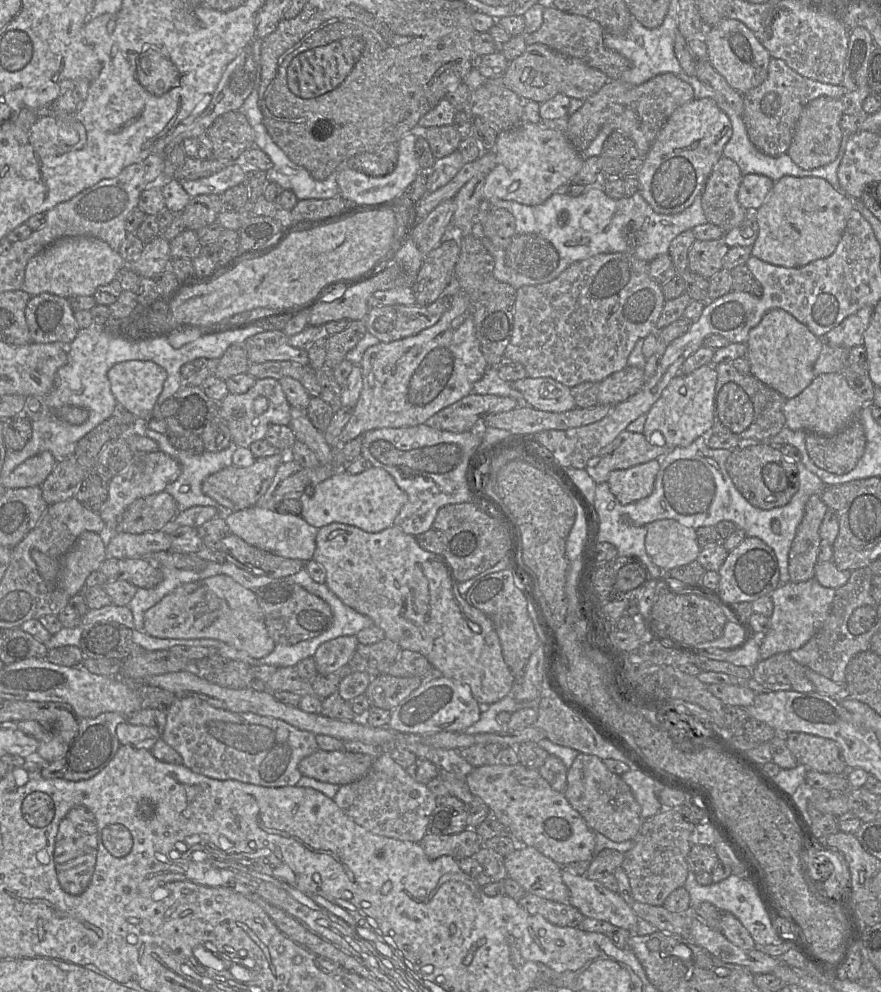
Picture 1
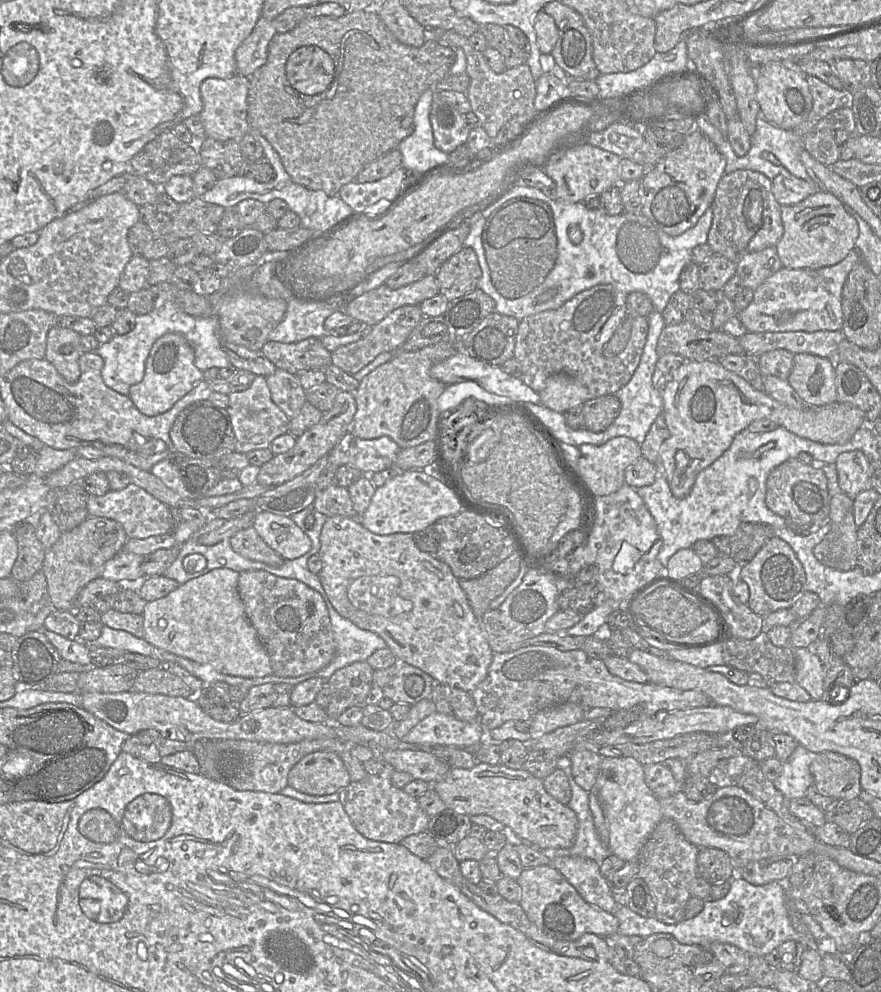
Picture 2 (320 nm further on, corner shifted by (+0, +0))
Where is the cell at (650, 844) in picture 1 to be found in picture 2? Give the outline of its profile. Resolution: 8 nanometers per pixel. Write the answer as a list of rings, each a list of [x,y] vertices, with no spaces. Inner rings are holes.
[[[662,819],[643,845],[638,857],[638,876],[651,891],[655,901],[655,918],[674,925],[684,920],[684,910],[691,898],[690,884],[697,874],[699,848],[690,843],[671,819]]]

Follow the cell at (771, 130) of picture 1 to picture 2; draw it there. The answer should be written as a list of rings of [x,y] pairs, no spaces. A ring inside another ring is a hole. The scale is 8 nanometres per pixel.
[[[806,75],[813,98],[812,109],[803,122],[801,122],[794,132],[804,137],[812,128],[825,116],[839,108],[851,108],[853,105],[853,95],[846,89],[835,89],[815,76]]]

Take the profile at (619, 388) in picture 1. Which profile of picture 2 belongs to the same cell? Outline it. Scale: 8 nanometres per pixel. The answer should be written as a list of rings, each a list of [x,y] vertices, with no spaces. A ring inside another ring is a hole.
[[[615,394],[589,399],[582,405],[584,428],[602,432],[618,417],[620,410],[621,403]]]

